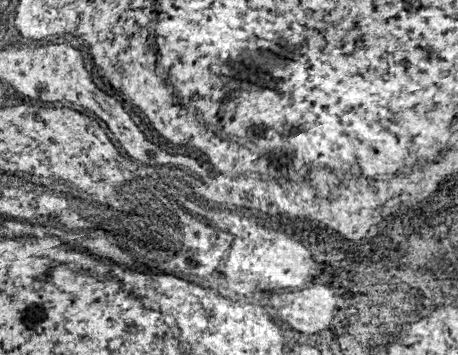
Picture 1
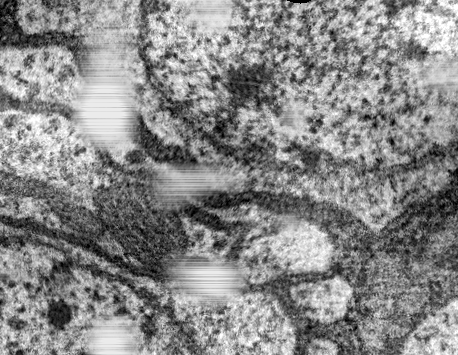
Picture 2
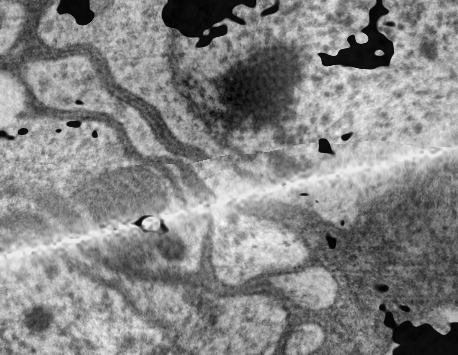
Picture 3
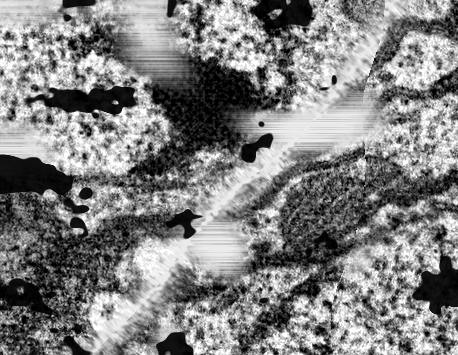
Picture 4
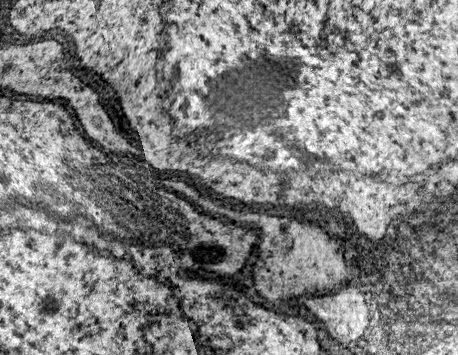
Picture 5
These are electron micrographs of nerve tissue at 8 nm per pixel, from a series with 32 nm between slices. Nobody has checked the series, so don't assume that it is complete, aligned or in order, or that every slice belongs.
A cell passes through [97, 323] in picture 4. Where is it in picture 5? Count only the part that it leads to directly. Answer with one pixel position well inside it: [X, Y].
[345, 316]

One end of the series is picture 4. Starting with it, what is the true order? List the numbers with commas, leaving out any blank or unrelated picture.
4, 5, 3, 1, 2

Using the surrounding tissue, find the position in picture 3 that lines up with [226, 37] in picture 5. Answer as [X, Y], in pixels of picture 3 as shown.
[232, 34]

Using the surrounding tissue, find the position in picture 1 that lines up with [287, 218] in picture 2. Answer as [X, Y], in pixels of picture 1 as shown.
[265, 235]

